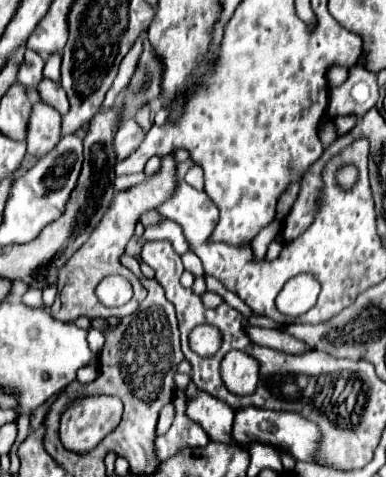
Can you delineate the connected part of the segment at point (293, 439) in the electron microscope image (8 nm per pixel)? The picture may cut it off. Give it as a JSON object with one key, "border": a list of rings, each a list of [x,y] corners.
{"border":[[[245,407],[245,409],[235,409],[235,419],[233,419],[233,429],[231,429],[231,439],[237,443],[267,443],[275,445],[287,453],[291,453],[297,461],[313,461],[315,453],[315,443],[319,439],[319,429],[313,425],[313,421],[301,417],[299,413],[285,411],[267,411],[267,409],[257,409],[257,407]]]}

